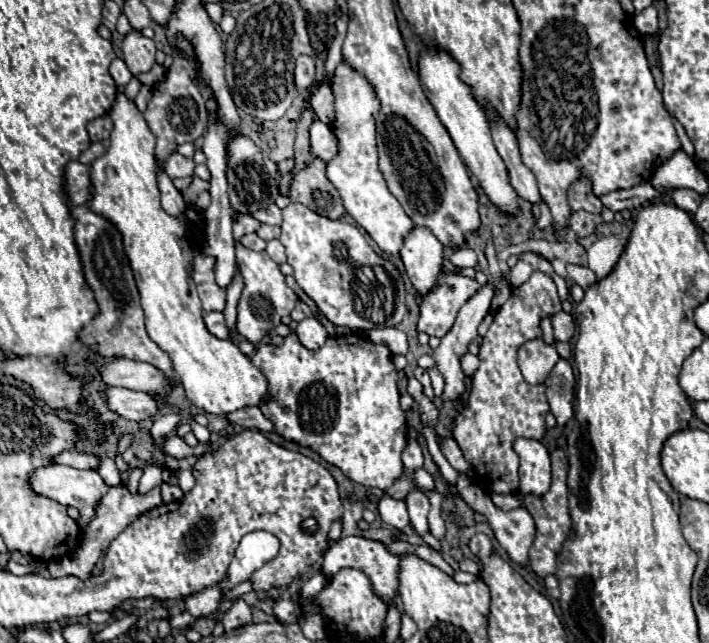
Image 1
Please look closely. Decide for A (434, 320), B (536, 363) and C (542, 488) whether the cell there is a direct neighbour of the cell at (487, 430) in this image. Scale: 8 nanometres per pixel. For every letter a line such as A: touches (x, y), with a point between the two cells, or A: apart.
A: apart
B: touches (519, 367)
C: touches (518, 456)

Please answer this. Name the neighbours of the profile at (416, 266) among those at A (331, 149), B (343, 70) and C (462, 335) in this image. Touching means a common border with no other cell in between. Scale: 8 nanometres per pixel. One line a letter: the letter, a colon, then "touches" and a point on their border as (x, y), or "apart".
A: apart
B: touches (402, 241)
C: apart

